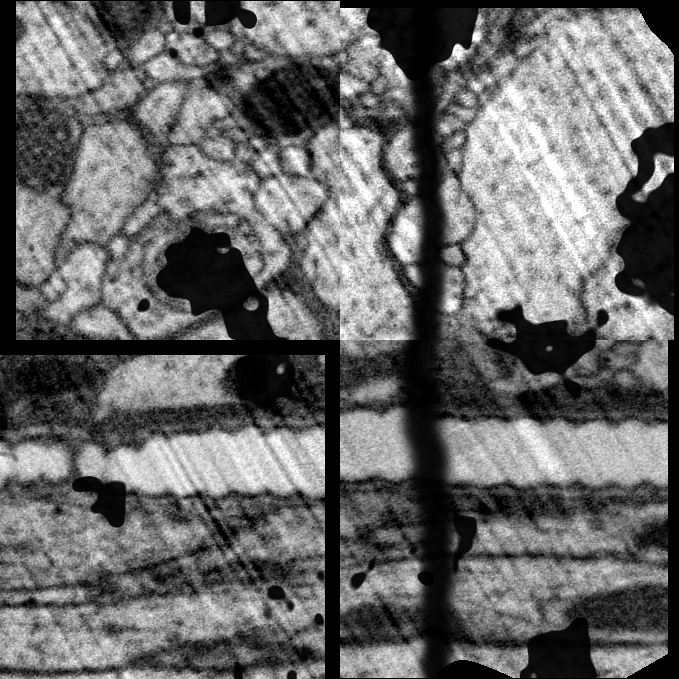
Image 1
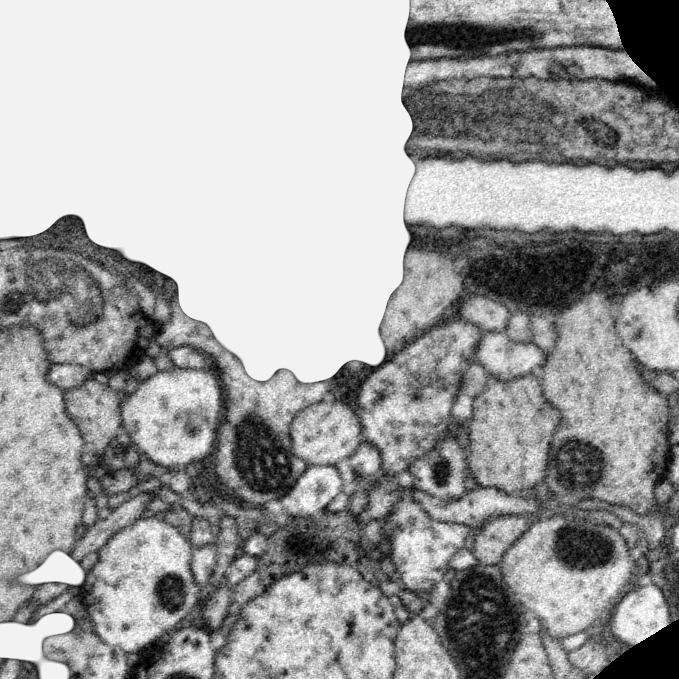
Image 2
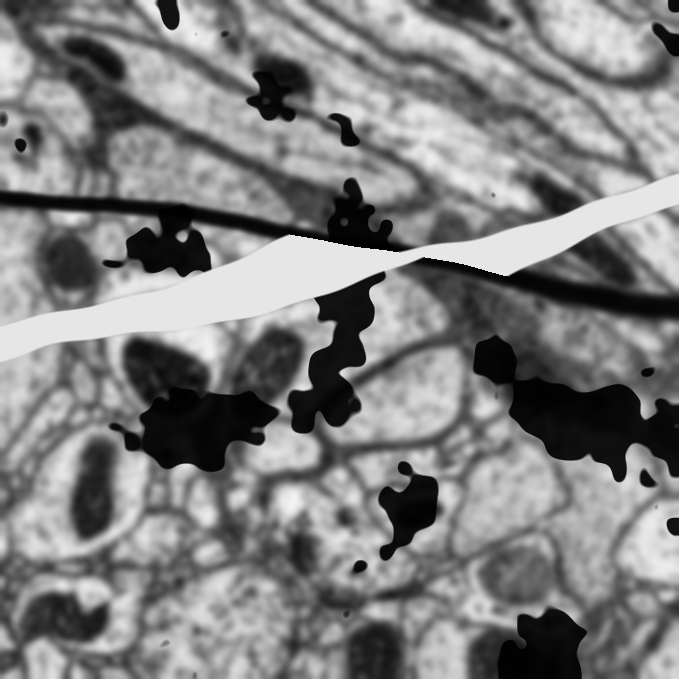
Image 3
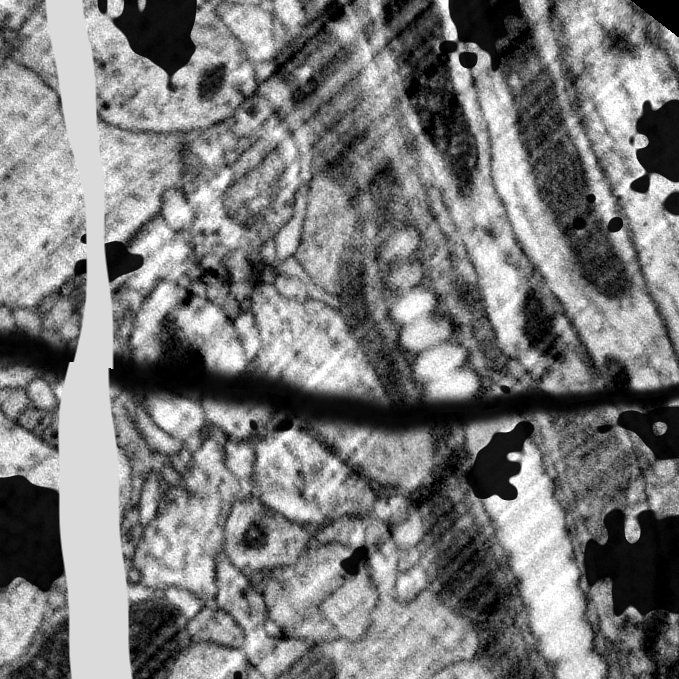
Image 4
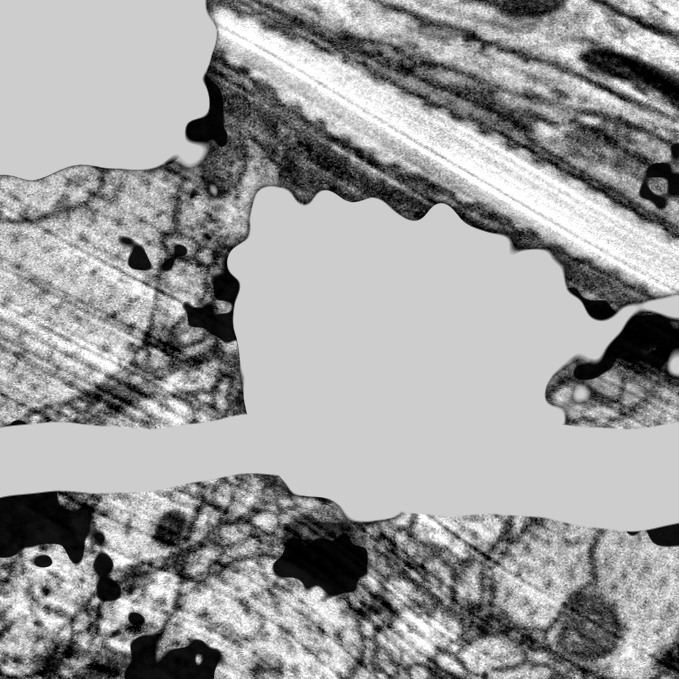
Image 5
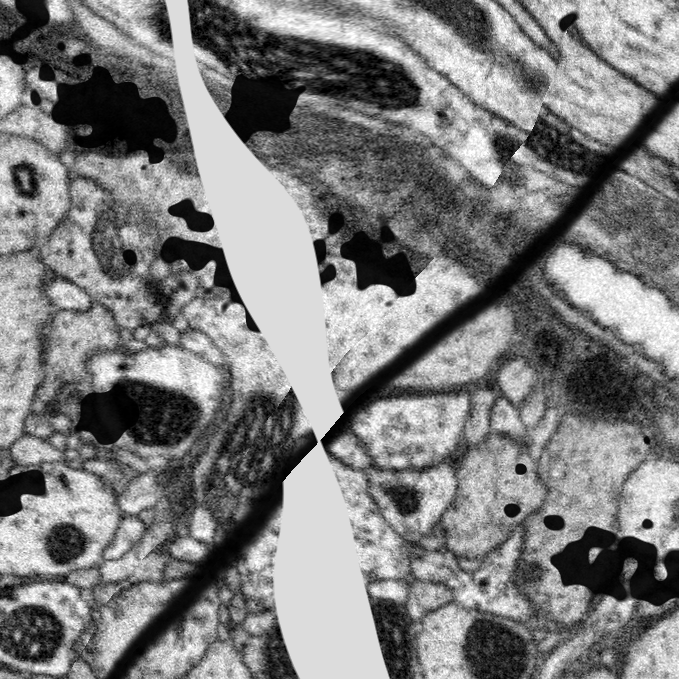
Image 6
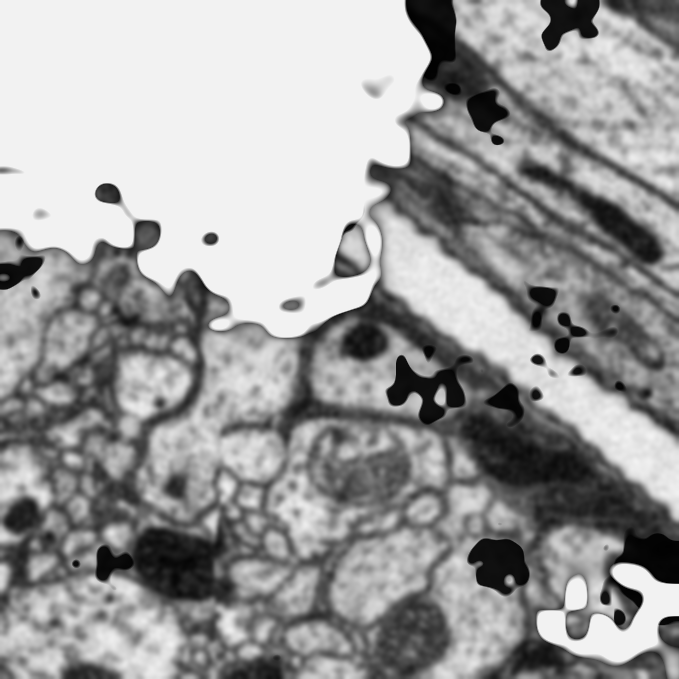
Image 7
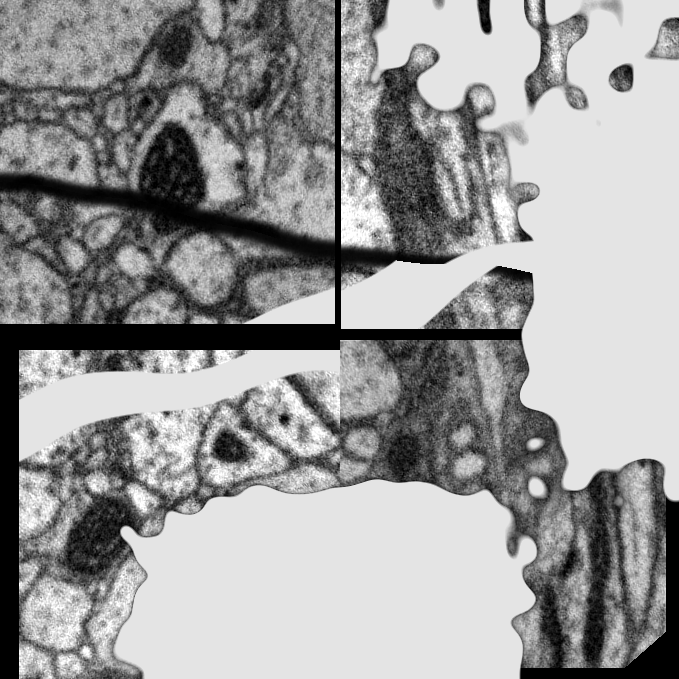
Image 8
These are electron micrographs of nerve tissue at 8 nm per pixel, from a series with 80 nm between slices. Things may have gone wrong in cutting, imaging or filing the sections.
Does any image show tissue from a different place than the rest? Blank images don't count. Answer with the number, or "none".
none

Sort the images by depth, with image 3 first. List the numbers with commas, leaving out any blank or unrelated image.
3, 8, 6, 4, 2, 5, 7, 1

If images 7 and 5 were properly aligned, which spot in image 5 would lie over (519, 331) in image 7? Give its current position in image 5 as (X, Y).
(628, 228)

